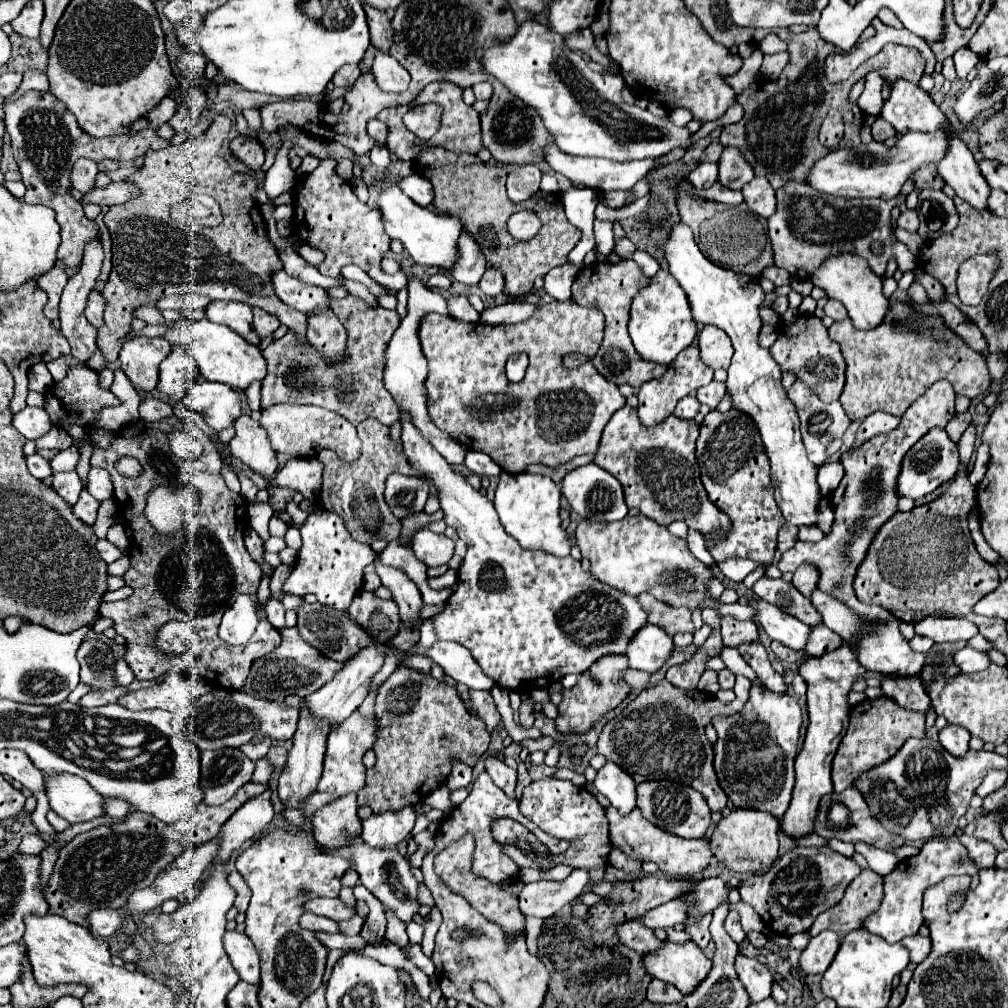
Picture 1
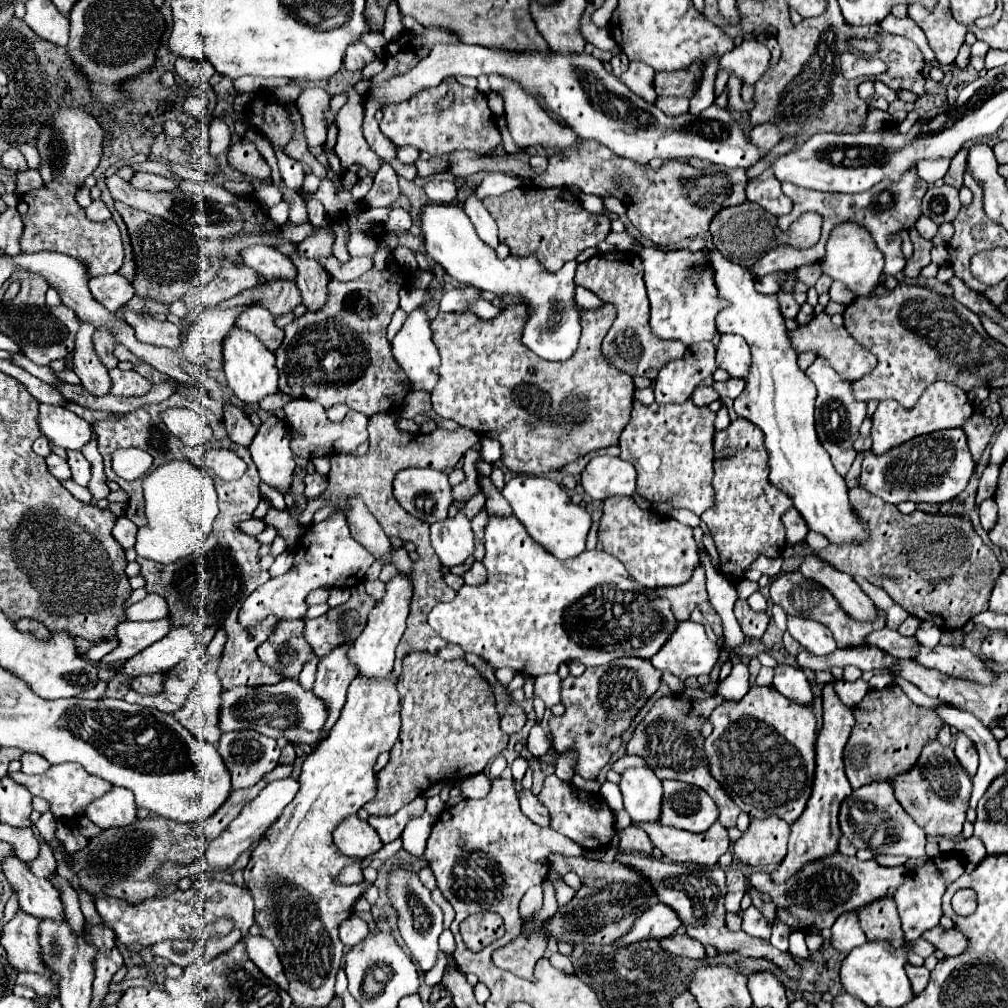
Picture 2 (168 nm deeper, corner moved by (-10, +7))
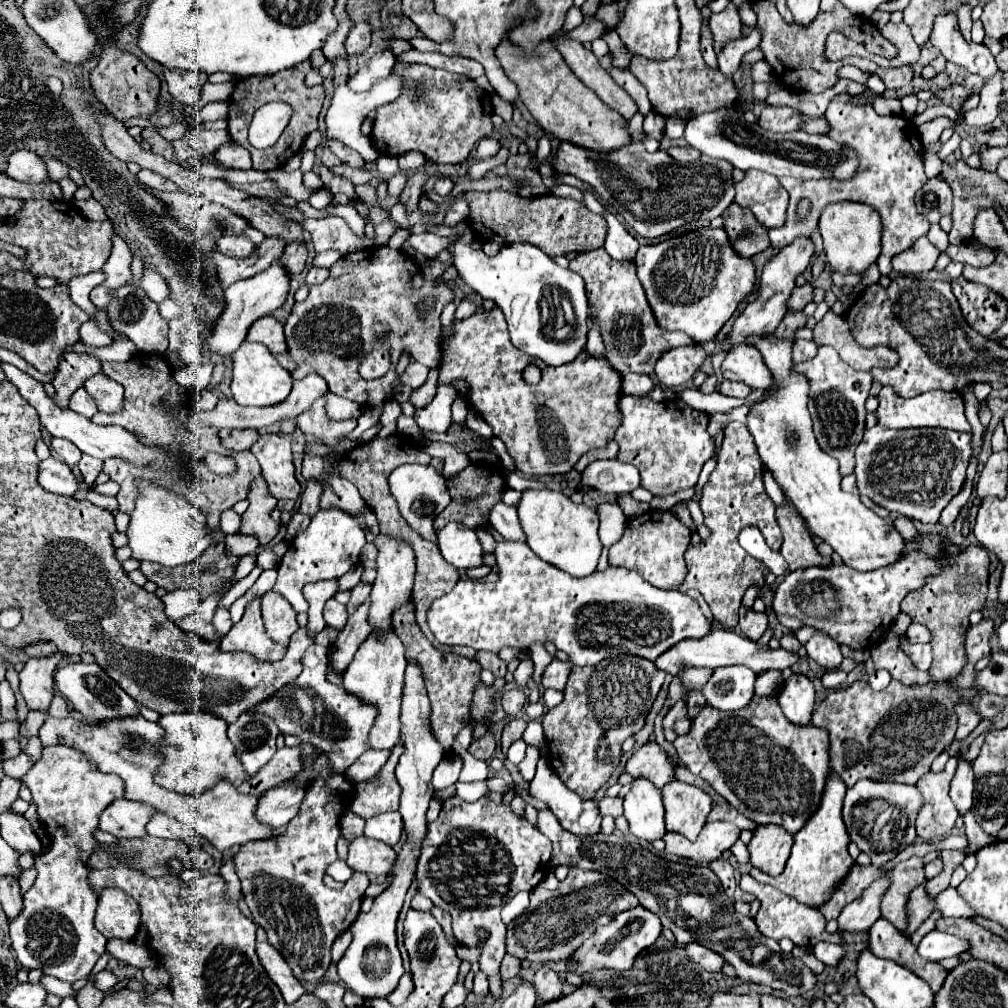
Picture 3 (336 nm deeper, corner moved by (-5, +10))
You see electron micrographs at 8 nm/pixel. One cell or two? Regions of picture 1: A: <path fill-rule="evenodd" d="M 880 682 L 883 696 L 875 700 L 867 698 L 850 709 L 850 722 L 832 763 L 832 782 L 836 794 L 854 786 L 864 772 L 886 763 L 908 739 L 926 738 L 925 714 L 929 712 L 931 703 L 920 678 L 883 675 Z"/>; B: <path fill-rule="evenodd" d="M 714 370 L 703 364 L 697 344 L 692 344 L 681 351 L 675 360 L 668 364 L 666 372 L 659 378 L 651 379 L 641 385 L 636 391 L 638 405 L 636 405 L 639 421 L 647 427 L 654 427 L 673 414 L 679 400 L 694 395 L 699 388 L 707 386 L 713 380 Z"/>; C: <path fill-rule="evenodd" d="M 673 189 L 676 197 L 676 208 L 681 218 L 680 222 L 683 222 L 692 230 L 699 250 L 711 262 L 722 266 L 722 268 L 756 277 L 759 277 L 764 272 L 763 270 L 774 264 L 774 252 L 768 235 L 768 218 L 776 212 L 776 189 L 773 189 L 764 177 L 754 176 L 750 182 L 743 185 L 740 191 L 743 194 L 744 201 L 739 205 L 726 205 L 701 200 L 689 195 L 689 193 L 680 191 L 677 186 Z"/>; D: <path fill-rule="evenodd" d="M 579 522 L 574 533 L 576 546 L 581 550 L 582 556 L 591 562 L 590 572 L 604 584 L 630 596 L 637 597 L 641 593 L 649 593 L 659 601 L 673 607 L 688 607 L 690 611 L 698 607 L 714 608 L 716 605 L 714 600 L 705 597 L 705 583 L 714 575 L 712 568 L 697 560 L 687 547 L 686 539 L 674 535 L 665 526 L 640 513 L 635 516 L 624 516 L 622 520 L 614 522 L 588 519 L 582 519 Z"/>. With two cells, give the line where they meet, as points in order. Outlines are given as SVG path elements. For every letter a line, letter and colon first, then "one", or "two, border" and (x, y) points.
A: two, border (883, 695), (893, 698), (900, 705), (911, 711), (919, 711), (924, 715)
B: one
C: two, border (744, 201), (751, 210), (767, 219)
D: one

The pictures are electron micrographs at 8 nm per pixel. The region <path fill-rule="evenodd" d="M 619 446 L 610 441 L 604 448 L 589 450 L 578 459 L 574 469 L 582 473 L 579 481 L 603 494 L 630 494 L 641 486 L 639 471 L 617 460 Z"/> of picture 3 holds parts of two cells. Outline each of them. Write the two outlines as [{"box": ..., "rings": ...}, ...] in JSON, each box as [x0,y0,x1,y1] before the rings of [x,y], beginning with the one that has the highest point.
[{"box":[574,441,619,473],"rings":[[[610,441],[604,448],[589,450],[586,454],[582,455],[580,459],[578,459],[578,463],[575,464],[574,469],[578,473],[583,473],[585,468],[587,468],[590,463],[595,462],[595,460],[617,459],[618,452],[619,446],[616,441]]]},{"box":[582,460,641,494],"rings":[[[595,460],[583,471],[582,485],[590,485],[603,494],[630,494],[641,486],[639,471],[628,463],[612,460]]]}]

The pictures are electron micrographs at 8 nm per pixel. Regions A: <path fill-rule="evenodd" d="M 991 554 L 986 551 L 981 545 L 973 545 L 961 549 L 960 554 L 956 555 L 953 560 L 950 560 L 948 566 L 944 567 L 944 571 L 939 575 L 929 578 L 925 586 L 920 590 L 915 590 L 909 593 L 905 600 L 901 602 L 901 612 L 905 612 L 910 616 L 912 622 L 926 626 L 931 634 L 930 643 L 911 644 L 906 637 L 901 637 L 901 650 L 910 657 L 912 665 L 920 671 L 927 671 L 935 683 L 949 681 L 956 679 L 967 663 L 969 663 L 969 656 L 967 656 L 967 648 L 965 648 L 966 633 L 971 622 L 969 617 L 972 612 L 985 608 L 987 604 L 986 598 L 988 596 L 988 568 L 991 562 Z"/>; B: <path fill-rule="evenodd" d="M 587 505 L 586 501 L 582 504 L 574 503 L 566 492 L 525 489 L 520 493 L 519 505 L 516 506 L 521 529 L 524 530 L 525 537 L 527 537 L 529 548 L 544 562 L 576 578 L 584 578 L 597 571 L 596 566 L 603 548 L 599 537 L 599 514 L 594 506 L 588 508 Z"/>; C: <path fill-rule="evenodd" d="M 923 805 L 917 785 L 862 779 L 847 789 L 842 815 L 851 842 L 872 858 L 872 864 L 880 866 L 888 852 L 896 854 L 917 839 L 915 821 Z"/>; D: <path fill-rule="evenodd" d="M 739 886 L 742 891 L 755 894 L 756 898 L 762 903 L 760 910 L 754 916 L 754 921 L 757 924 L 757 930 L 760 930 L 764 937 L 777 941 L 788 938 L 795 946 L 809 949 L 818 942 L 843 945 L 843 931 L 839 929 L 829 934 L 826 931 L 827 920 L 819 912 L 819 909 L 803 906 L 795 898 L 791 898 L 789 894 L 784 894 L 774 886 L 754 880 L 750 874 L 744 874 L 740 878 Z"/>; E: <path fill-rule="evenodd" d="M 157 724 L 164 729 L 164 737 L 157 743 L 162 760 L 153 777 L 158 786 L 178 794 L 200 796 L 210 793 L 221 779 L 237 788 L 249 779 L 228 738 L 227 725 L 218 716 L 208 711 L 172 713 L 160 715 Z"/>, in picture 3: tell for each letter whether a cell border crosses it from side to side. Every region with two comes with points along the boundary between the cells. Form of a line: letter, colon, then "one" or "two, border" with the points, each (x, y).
A: two, border (929, 643), (932, 660), (927, 670)
B: one
C: one
D: one
E: one

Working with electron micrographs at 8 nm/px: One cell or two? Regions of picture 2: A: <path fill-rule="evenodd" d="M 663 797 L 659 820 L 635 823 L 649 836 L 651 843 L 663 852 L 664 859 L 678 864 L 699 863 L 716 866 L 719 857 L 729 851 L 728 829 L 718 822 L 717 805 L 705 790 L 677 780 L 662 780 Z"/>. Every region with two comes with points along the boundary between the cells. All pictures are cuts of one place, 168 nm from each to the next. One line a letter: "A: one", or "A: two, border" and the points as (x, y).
A: two, border (657, 820), (663, 824), (676, 826), (691, 832), (703, 832), (715, 821), (717, 822)

